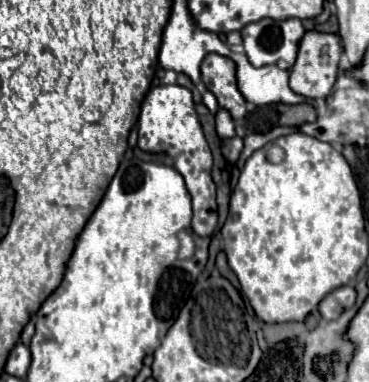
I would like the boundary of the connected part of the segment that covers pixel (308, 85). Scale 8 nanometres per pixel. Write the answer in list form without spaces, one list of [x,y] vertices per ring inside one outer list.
[[[309,31],[299,43],[297,61],[291,67],[291,89],[307,99],[327,99],[335,87],[339,75],[339,59],[343,55],[343,43],[335,33]]]

